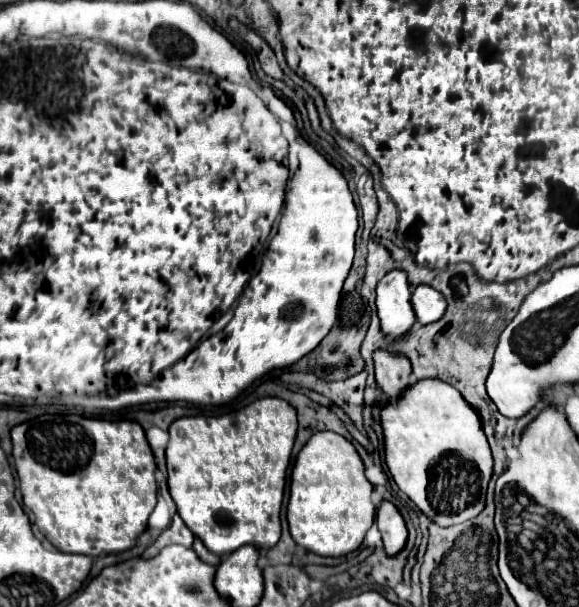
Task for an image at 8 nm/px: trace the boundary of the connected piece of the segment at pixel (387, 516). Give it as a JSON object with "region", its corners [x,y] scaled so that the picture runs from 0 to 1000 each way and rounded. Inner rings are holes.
{"region":[[[658,825],[651,839],[651,868],[661,881],[665,911],[689,911],[703,891],[703,868],[693,845],[682,839],[679,829]]]}

